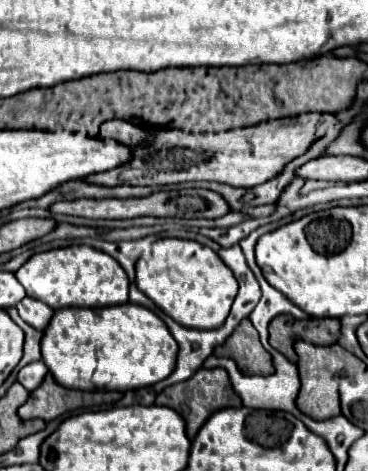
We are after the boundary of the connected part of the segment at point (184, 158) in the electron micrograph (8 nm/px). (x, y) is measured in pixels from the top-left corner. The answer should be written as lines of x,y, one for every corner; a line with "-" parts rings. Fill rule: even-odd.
305,113
305,115
299,115
299,117
289,117
289,119
277,119
277,121
269,121
269,123
261,123
261,125
257,125
257,127
245,127
245,129
233,129
233,131
225,131
225,133
183,133
183,131
179,131
179,129
159,129
159,131
145,131
145,129
141,129
141,127
135,127
135,125
131,125
131,123
127,123
127,121
121,121
121,119
111,119
111,121
105,121
103,125
101,125
101,131
99,131
99,135
101,137
111,137
111,139
117,139
117,141
121,141
121,143
129,143
129,147
133,147
133,163
129,163
129,167
119,167
117,171
107,171
105,175
91,175
89,179
85,179
85,181
89,181
89,183
97,183
97,185
121,185
121,183
127,183
127,185
171,185
171,183
185,183
185,181
217,181
217,183
227,183
227,185
233,185
233,187
255,187
255,185
261,185
261,183
265,183
265,181
269,181
269,179
273,179
273,177
277,177
277,175
281,175
281,171
283,171
283,167
287,165
287,163
291,163
295,157
299,157
299,155
303,155
317,139
321,139
323,135
325,135
325,131
327,131
327,127
329,125
333,125
333,123
337,123
337,115
335,113
315,113
315,133
311,135
311,113

